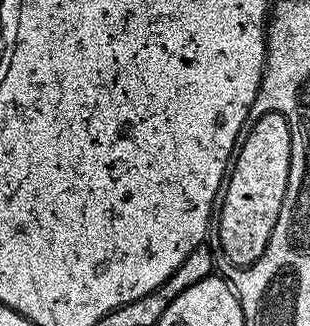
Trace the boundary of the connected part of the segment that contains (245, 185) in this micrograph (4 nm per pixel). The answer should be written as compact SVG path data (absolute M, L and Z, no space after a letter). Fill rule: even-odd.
M266 111L257 119L253 127L251 125L248 128L249 133L246 132L238 146L217 215L221 249L229 259L228 264L236 267L248 267L262 256L267 241L270 240L271 230L275 227L275 221L278 220L279 209L282 208L283 197L286 196L287 177L290 175L291 135L286 118L274 111Z

